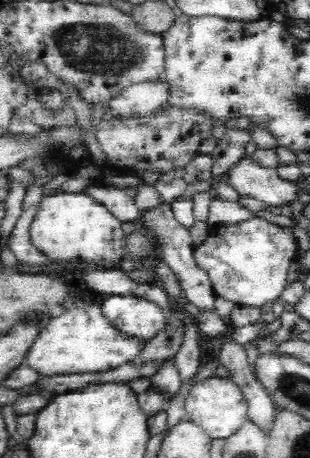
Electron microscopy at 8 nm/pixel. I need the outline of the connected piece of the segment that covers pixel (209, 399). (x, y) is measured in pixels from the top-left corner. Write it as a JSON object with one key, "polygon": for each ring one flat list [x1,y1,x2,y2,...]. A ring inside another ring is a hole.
{"polygon":[[211,376,190,386,185,397,186,418,200,425,213,439,225,439,235,433,248,418,248,403,240,387,230,377]]}

